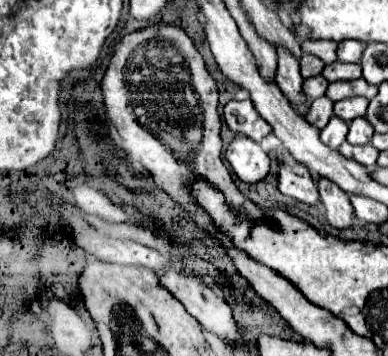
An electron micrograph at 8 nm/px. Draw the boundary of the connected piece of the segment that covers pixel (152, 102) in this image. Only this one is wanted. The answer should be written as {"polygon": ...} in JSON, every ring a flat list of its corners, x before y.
{"polygon":[[158,22,126,34,114,46,114,52,110,56,110,64,106,68,100,88,104,94,106,112,118,130,120,148,128,154,132,162,142,164,152,174,154,184,158,188,164,188,172,196,172,200,176,200,182,206,194,204,194,200,188,196,186,184,192,182,194,178,206,178,208,182,212,182,224,192,230,204,234,204,236,208,242,208,244,196,236,188,230,172,226,170,220,158,222,120,218,114,216,82,206,70,200,52,194,48,192,40,182,28,168,22]]}

